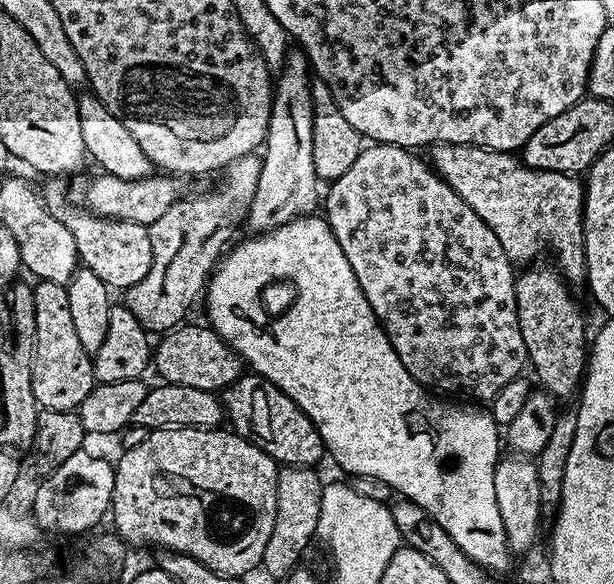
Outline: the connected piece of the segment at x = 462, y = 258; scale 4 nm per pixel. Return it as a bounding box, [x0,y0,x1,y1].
[323,145,527,404]

